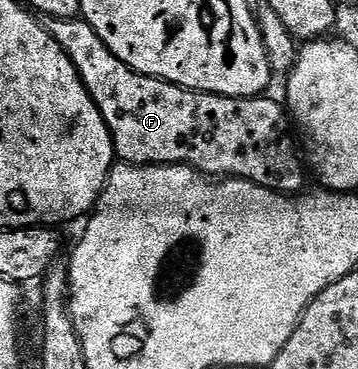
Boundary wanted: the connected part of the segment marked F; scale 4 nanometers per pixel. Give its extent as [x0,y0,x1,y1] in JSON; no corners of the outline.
[44,17,306,193]

